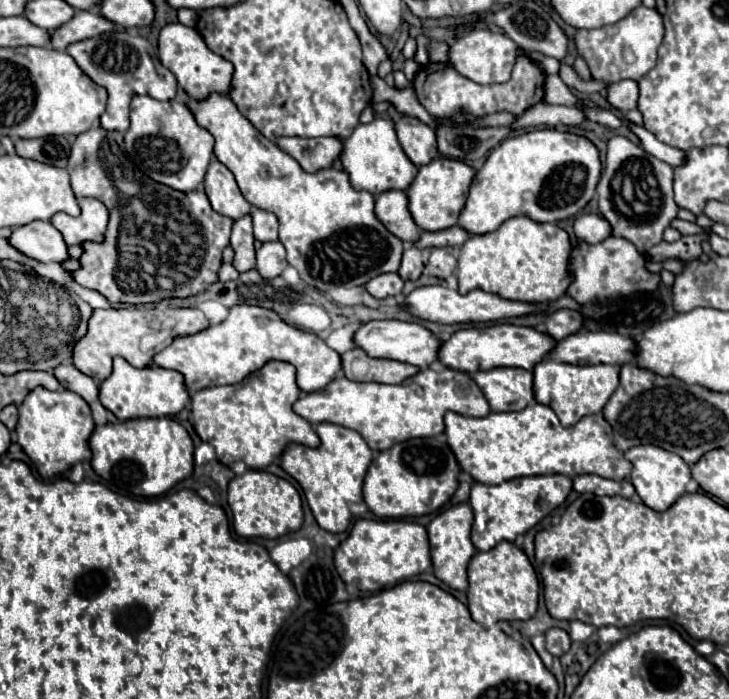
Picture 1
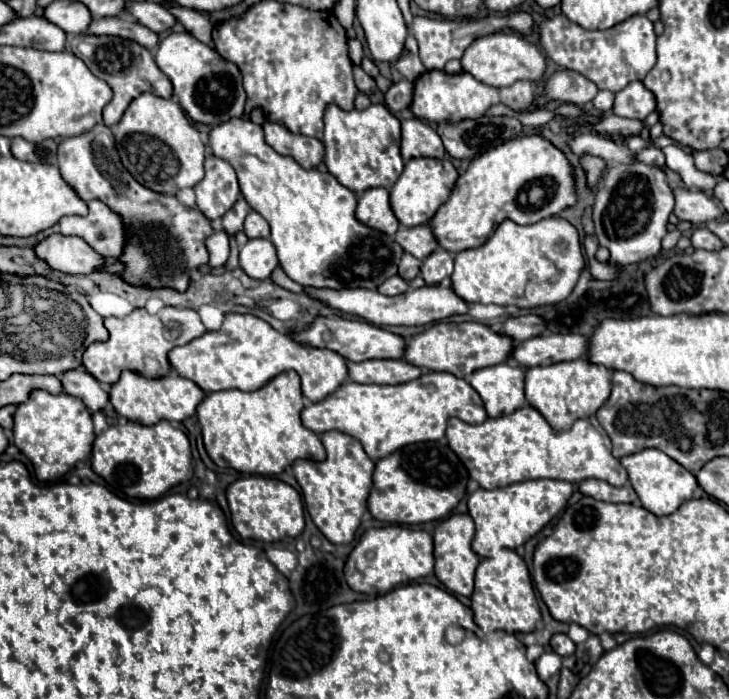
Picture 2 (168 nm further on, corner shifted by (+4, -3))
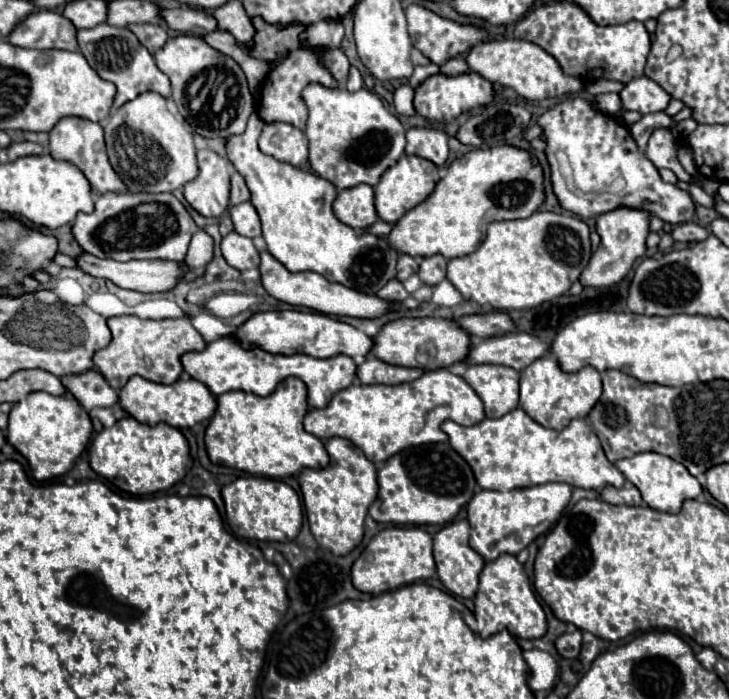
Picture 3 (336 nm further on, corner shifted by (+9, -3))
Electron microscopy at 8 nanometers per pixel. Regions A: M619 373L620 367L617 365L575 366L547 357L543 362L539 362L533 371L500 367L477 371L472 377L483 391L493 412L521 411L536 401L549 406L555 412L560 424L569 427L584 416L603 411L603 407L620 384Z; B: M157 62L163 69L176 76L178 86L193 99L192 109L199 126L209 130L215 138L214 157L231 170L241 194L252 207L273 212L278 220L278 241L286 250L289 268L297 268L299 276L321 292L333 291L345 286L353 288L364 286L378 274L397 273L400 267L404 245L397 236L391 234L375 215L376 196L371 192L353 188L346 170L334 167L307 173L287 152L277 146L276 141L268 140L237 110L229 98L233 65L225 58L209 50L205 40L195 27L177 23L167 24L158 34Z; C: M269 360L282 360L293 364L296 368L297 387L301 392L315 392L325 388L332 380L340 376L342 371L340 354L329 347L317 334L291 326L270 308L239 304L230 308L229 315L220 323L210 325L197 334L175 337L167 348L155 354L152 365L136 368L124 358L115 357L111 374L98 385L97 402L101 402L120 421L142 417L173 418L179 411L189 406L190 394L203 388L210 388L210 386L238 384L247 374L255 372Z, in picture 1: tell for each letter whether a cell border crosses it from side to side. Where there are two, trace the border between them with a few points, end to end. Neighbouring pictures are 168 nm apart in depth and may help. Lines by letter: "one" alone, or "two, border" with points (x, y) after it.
A: two, border (532, 371), (532, 386), (534, 400)
B: two, border (227, 95), (211, 91), (204, 97), (193, 100)
C: two, border (152, 365), (178, 371), (182, 375), (184, 385), (189, 394)

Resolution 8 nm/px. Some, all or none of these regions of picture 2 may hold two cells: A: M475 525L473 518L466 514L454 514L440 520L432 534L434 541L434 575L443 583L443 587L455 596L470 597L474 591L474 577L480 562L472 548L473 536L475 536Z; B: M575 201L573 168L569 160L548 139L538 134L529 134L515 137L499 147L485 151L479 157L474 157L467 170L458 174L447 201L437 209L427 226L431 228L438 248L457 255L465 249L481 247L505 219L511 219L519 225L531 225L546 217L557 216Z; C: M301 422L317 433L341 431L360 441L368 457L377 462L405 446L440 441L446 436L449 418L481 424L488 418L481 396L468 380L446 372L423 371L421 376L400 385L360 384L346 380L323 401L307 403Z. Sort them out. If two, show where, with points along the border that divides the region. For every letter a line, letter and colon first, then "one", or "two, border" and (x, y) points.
A: one
B: one
C: one

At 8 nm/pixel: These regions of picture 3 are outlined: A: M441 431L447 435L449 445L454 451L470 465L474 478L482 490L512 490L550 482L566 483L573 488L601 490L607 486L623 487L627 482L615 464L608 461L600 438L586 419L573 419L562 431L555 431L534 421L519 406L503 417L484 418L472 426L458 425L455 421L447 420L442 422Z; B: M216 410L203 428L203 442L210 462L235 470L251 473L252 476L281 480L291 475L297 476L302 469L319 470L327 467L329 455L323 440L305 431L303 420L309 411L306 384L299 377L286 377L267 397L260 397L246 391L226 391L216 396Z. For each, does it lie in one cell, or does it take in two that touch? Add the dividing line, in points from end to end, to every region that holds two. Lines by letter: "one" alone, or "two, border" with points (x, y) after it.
A: one
B: one

